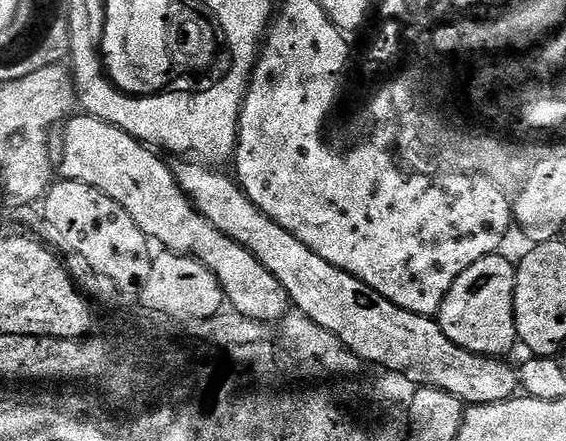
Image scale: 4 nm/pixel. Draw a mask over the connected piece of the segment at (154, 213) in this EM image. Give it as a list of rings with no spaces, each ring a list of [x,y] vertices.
[[[88,115],[68,118],[61,131],[61,161],[59,157],[55,169],[64,180],[78,181],[87,187],[95,187],[95,191],[103,191],[107,199],[115,199],[115,203],[119,203],[119,207],[123,207],[123,211],[127,211],[127,215],[135,219],[135,223],[145,232],[150,242],[157,244],[158,241],[162,250],[184,253],[186,257],[193,257],[203,263],[221,284],[228,308],[234,309],[239,315],[260,323],[277,323],[290,312],[291,302],[279,279],[275,279],[275,275],[271,275],[271,271],[267,271],[267,267],[263,267],[263,263],[259,263],[259,259],[251,255],[251,251],[247,251],[238,241],[219,231],[195,208],[188,193],[179,187],[176,172],[171,165],[169,169],[168,163],[164,161],[166,158],[160,152],[154,151],[144,141],[135,139],[118,125]]]

